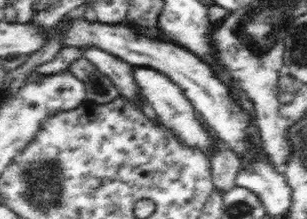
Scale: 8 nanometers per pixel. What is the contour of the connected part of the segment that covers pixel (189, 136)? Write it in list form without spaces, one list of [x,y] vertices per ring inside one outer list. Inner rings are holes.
[[[135,66],[132,70],[136,84],[140,87],[140,94],[149,101],[149,105],[155,110],[158,122],[175,134],[185,146],[199,148],[210,159],[210,155],[214,152],[212,137],[203,130],[200,116],[184,94],[184,91],[172,79],[156,69]]]

